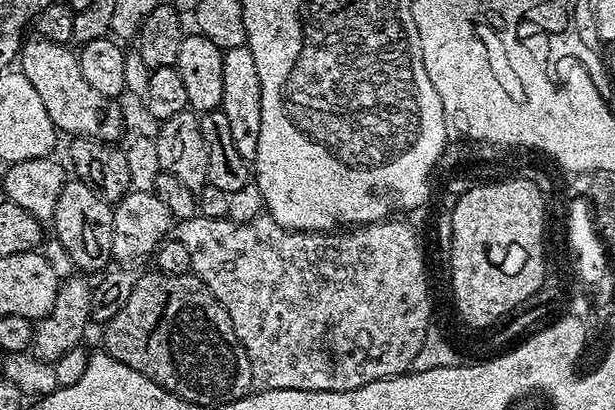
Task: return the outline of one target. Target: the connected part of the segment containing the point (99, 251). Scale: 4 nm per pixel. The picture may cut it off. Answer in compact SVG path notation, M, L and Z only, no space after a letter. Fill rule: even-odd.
M78 180L64 181L61 196L53 219L54 237L69 254L74 269L84 275L98 275L112 265L113 252L113 206L101 200L92 186Z

